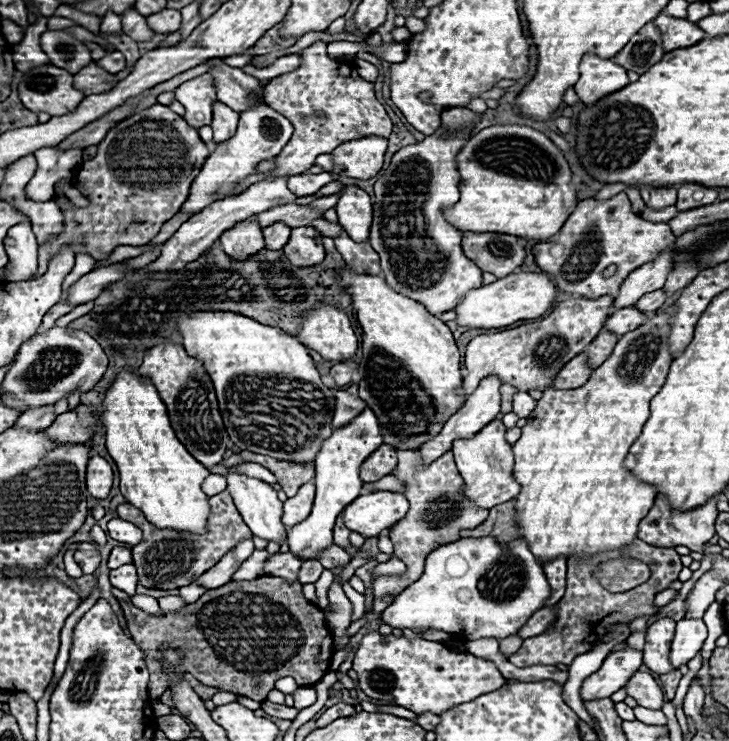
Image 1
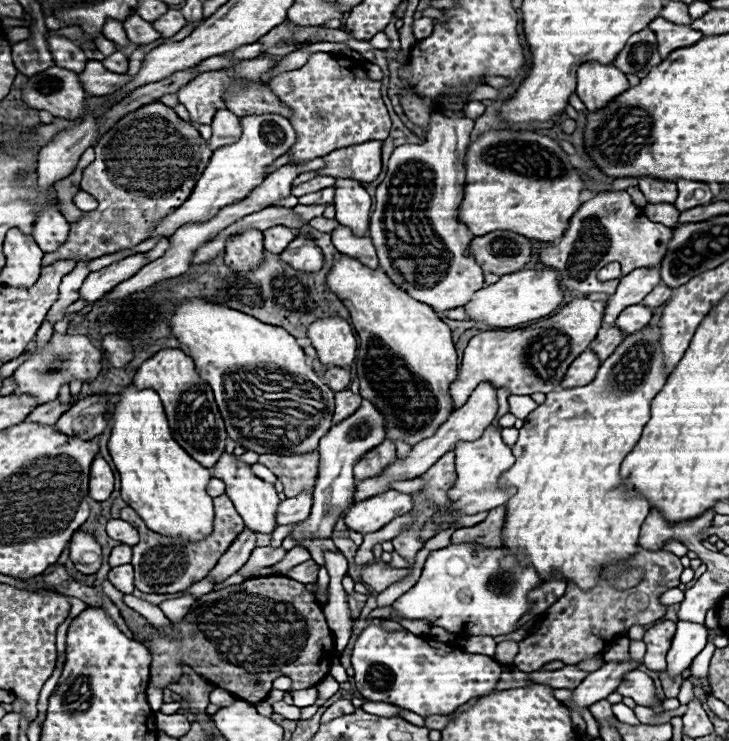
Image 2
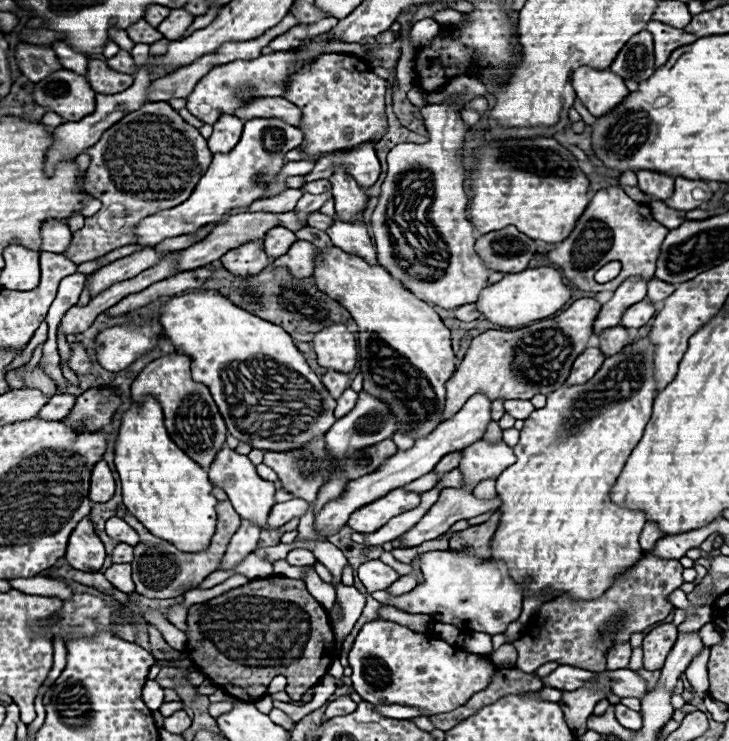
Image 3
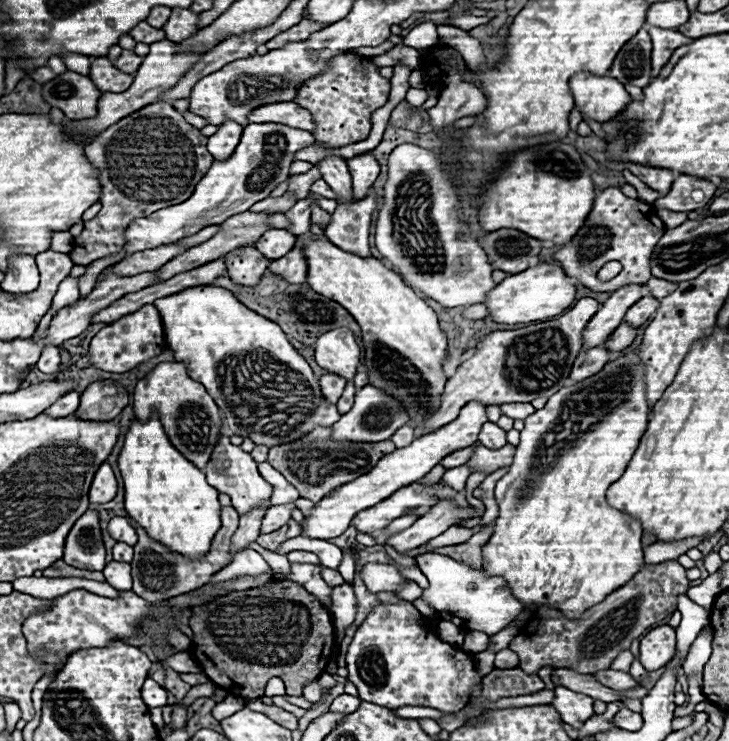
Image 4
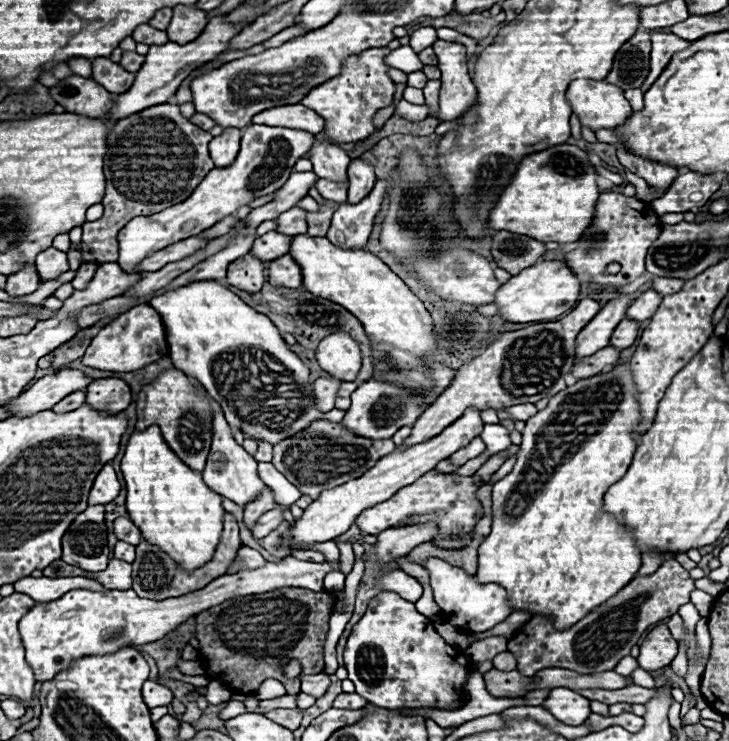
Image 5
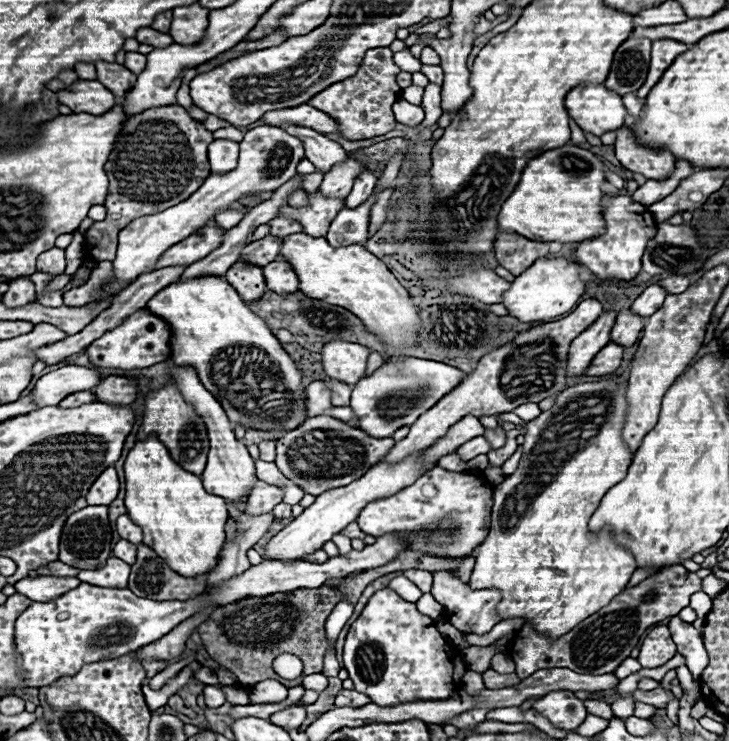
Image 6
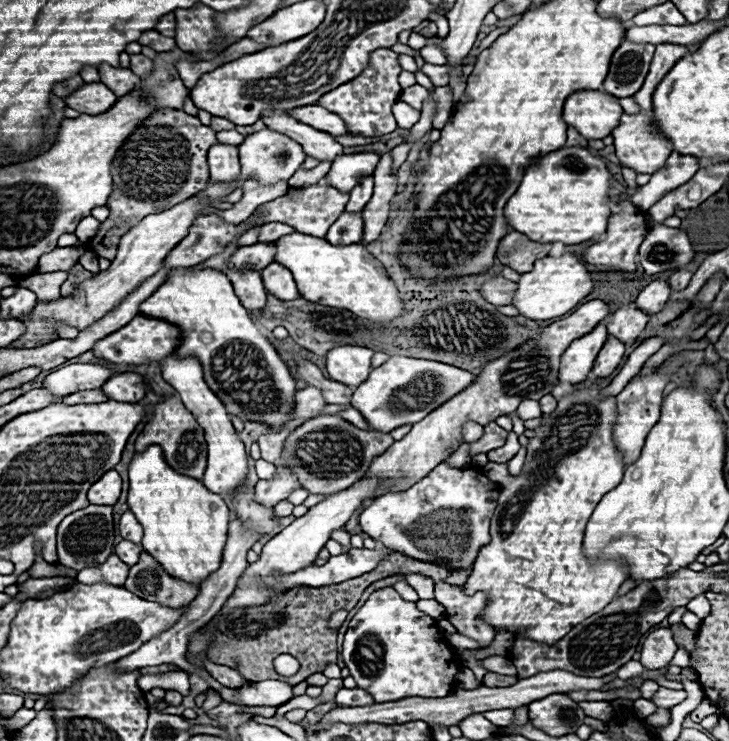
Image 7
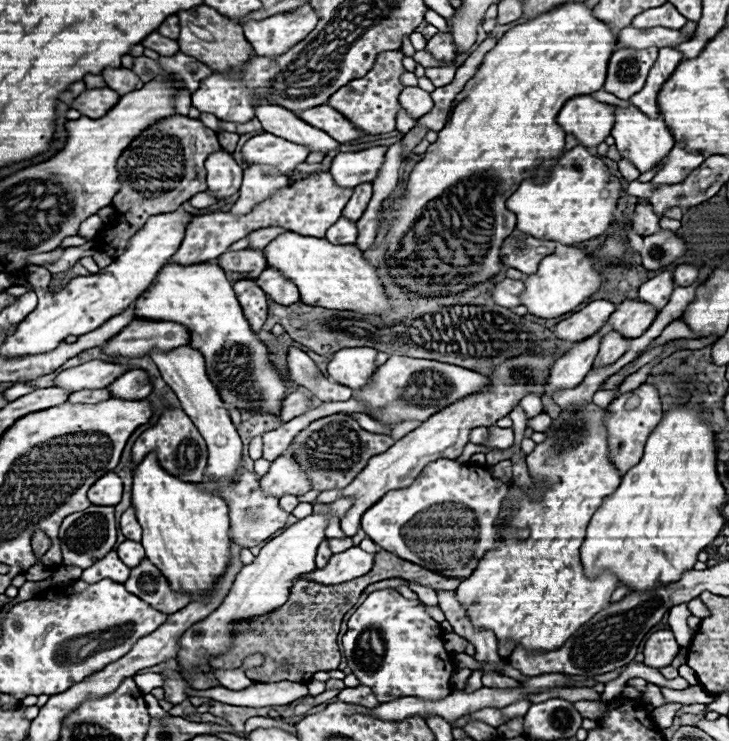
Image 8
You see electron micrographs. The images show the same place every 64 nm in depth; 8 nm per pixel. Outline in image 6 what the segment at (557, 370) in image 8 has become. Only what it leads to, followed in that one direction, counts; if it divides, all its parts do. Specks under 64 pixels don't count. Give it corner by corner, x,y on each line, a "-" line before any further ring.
604,312
586,332
572,340
566,358
566,372
574,376
584,376
594,354
598,354
598,350
602,350
602,346
610,342
610,328
614,326
616,314
618,312

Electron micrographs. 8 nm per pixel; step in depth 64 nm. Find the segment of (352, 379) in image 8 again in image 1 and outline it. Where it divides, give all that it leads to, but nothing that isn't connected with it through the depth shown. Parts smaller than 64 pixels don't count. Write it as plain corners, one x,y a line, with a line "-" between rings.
318,306
304,314
298,340
316,350
328,362
348,362
356,354
358,338
346,312
334,306

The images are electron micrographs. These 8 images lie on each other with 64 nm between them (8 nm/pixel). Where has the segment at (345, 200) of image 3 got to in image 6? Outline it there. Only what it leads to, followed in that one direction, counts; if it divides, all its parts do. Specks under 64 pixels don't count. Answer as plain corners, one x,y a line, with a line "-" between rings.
280,124
278,128
282,128
288,134
294,134
296,138
300,138
304,142
306,158
310,158
310,162
314,162
314,166
322,172
328,172
334,164
344,162
348,158
346,150
338,142
326,138
324,134
320,134
312,128
296,126
296,124

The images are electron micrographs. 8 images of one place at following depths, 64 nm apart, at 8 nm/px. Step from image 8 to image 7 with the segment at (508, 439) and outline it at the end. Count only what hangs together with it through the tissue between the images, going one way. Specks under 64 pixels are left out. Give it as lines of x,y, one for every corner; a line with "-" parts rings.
488,424
484,428
484,436
478,440
478,442
472,442
470,444
470,456
474,454
480,454
480,452
490,452
494,448
500,448
506,444
506,438
508,438
508,430
502,430
498,424

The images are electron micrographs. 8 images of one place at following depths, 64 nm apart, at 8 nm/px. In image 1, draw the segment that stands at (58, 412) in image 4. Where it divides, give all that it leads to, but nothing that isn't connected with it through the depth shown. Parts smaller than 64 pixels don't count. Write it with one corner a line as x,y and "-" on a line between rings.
40,406
38,410
26,410
16,426
22,426
22,428
30,428
30,430
46,430
52,422
54,422
56,414
54,414
54,406

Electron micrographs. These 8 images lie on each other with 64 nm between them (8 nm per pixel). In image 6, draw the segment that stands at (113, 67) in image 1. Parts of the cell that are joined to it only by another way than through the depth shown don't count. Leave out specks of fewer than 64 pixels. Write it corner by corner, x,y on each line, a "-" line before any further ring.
128,52
124,66
126,66
130,72
140,74
140,72
146,68
146,56
144,56
144,54
138,54
138,52

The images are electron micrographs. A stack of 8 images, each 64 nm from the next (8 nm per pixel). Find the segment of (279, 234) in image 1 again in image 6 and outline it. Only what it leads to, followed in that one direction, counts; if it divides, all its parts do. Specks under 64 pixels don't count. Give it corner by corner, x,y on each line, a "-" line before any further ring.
264,236
262,240
246,244
242,248
240,260
250,262
254,266
266,266
266,264
274,262
274,258
278,258
278,252
280,252
280,238

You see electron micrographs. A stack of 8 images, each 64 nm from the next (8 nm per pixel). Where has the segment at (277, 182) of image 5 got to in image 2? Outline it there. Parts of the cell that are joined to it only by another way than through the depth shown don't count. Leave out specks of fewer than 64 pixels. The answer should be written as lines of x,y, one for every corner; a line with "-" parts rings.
254,114
254,116
242,118
240,122
242,122
240,140
226,148
214,150
214,156
210,158
204,174
198,178
190,198
180,208
164,216
156,224
156,228
150,232
150,238
172,236
180,226
192,224
192,222
206,222
214,218
224,206
248,198
252,190
260,186
270,174
268,166
272,166
274,160
286,154
296,142
296,132
292,124
278,114

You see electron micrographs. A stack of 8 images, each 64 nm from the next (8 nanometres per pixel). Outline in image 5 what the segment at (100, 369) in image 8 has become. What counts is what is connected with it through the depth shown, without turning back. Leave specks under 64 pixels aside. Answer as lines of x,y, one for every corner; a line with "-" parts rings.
62,368
36,380
28,390
24,390
18,398
4,406
10,410
10,416
30,416
38,410
50,410
54,404
58,404
72,392
86,390
90,382
92,378
88,378
82,370

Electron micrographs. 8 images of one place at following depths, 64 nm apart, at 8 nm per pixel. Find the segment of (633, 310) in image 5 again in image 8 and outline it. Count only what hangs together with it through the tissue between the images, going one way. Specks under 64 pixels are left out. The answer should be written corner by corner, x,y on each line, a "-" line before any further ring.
664,270
660,274
656,274
654,278
650,278
648,282
644,282
640,286
640,300
642,302
650,302
652,306
656,306
658,310
668,302
670,294
674,290
674,276
672,270

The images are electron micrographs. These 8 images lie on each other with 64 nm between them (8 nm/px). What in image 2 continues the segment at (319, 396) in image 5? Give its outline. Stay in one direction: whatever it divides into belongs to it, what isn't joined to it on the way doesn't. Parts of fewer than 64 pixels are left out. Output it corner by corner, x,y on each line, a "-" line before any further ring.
328,368
324,374
324,380
334,392
346,390
350,384
350,370
348,368

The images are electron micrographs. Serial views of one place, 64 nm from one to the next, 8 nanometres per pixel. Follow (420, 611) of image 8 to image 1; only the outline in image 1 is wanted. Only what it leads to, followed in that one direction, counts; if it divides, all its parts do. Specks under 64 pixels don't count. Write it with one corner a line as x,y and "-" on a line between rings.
378,630
368,632
354,654
352,668
358,672
358,688
380,702
392,702
416,714
442,714
452,706
470,702
478,694
498,690
504,684
494,662
476,658
468,652
448,650
440,642
406,636
382,636

